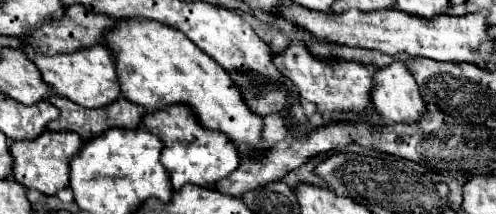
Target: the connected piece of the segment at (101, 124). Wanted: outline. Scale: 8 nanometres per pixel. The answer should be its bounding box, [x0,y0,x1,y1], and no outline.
[48,96,108,140]

